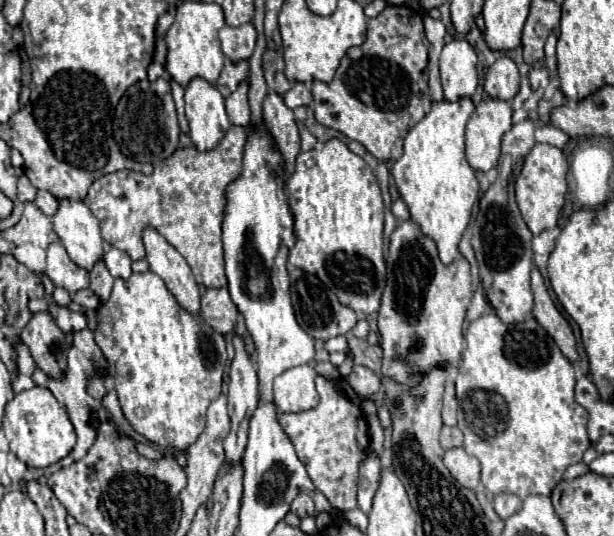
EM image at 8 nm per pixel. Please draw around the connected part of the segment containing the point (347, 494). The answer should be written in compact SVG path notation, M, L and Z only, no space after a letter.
M318 375L316 389L320 393L320 403L314 409L302 413L282 413L278 419L294 443L300 461L306 465L306 471L316 489L324 493L332 507L344 513L356 507L358 467L370 451L368 423L360 405L338 393L330 379Z

